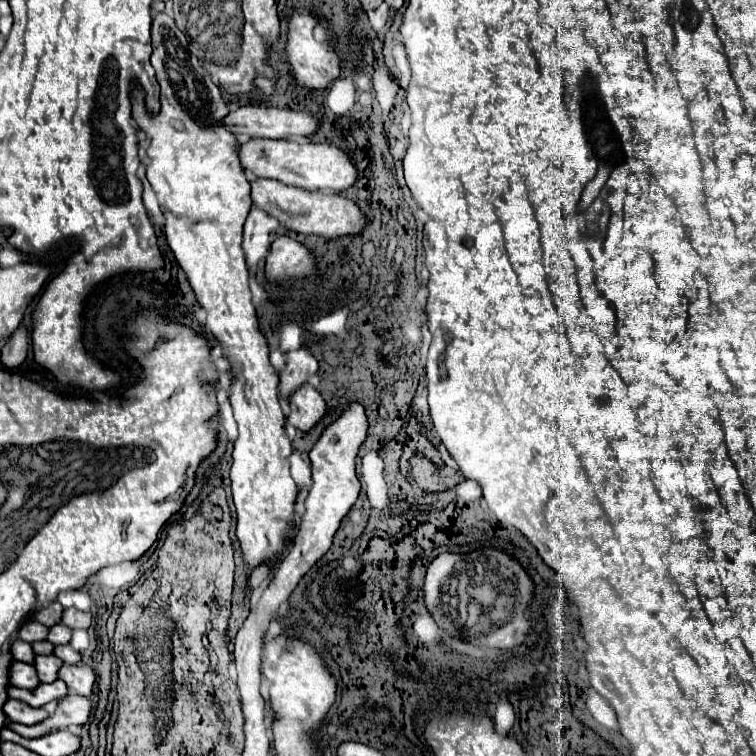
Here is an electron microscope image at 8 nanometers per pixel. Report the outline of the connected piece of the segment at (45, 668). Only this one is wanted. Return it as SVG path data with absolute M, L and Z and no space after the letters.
M36 656L36 670L42 682L54 682L58 680L58 670L64 662L58 660L56 656Z

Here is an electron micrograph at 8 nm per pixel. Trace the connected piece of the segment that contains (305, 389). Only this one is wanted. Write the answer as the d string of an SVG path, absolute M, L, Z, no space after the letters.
M310 384L298 388L298 392L294 392L294 396L288 400L288 406L290 406L288 422L302 432L310 432L328 414L326 402Z

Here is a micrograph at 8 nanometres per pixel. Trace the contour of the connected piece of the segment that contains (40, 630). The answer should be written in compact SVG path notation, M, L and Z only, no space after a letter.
M30 620L26 622L22 628L20 628L20 638L28 644L34 644L34 642L42 642L48 638L48 628L42 626L42 624L36 624L36 620Z

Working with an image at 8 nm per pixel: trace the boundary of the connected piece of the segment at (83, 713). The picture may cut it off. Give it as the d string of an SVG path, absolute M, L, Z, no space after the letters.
M68 694L66 700L58 702L58 712L54 712L54 716L50 716L50 720L44 720L42 724L34 724L34 726L22 726L18 722L8 722L8 728L18 732L24 738L40 738L46 736L50 732L68 728L68 726L84 726L90 718L92 712L92 700L82 698L78 694Z

